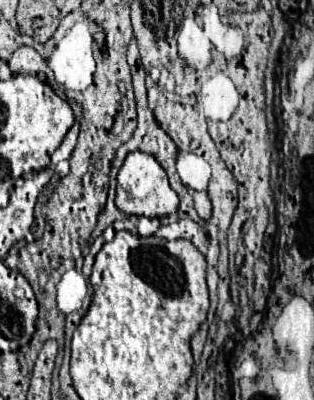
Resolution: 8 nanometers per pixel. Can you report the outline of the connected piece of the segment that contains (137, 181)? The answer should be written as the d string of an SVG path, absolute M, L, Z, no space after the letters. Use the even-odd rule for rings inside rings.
M133 151L133 153L127 155L127 159L125 159L125 163L123 163L123 167L119 169L119 175L117 175L115 205L127 215L163 217L163 215L177 213L179 199L177 199L177 193L169 187L167 175L165 175L163 167L155 161L155 157L141 153L141 151Z

